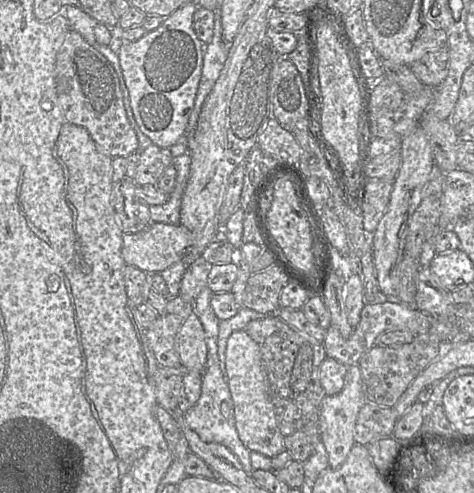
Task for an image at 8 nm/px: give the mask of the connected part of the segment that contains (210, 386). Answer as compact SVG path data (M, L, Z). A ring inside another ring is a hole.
M213 338L208 340L208 359L202 376L201 395L197 403L181 417L180 422L194 431L201 441L206 443L219 443L225 445L240 461L244 470L252 472L250 456L251 451L240 440L233 415L233 401L231 394L218 364L217 343Z

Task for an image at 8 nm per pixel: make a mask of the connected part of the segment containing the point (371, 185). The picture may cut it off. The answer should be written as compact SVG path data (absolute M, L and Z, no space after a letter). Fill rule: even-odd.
M369 179L363 194L363 228L373 233L387 210L393 180Z

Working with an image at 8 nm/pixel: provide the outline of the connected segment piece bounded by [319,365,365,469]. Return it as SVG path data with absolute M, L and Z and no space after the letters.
M358 365L347 366L345 385L335 395L325 396L320 407L320 441L324 444L328 454L328 468L334 469L341 465L353 446L356 444L354 437L355 423L361 407L365 403L364 385L361 369Z

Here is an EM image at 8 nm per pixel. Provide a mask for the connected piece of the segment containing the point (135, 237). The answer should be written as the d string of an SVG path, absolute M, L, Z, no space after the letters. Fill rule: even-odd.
M155 222L139 232L124 234L121 253L126 266L136 267L147 273L155 273L181 260L192 239L192 233L180 224Z

